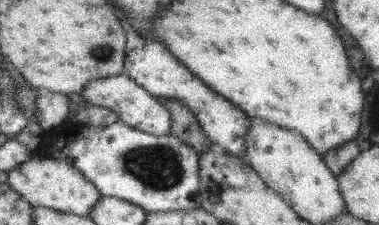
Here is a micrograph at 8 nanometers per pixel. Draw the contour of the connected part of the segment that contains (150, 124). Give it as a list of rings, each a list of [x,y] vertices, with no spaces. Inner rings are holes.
[[[129,74],[93,80],[93,82],[87,84],[87,88],[80,94],[91,105],[113,109],[119,114],[120,120],[129,123],[129,126],[136,127],[141,131],[147,131],[148,134],[174,136],[171,111],[163,103],[159,102],[157,95],[151,94],[145,87],[139,85],[137,81],[129,77]]]

